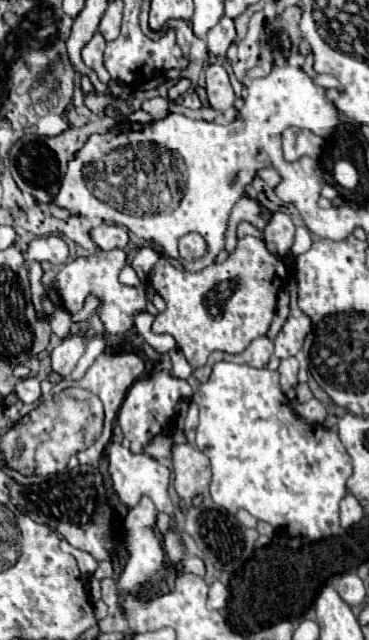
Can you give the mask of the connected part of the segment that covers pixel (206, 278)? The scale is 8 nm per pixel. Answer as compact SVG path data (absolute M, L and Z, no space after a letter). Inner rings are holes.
M254 236L238 240L238 248L226 262L212 264L198 274L178 270L170 260L160 258L154 266L152 286L164 298L166 310L156 316L152 332L174 336L192 368L204 366L214 350L238 354L246 350L254 338L266 336L274 318L276 296L284 280L286 270L282 262Z

